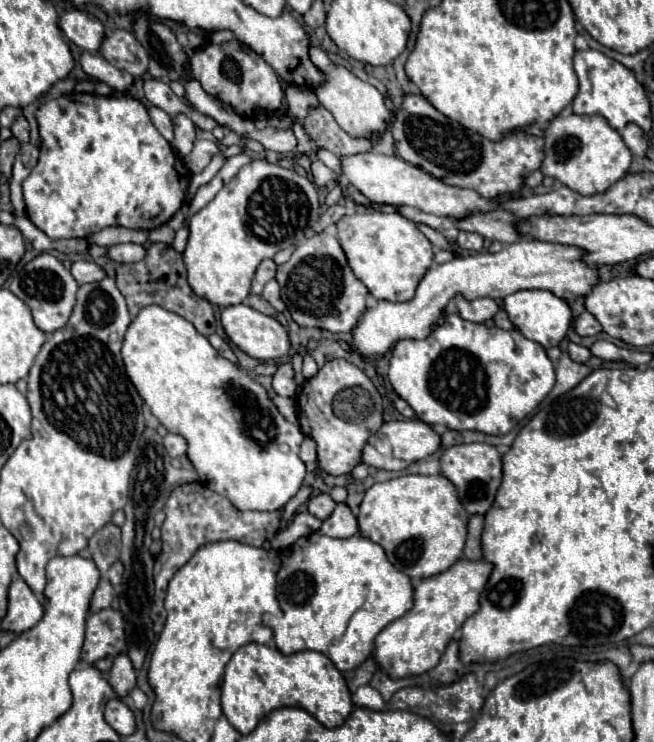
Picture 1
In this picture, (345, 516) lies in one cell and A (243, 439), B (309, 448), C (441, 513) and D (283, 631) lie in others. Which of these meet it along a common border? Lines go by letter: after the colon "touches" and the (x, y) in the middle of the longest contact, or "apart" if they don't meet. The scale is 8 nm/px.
A: apart
B: apart
C: touches (356, 522)
D: touches (337, 537)

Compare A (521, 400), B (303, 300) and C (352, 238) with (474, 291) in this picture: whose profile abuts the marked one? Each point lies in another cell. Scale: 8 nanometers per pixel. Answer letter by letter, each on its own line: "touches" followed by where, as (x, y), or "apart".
A: touches (412, 338)
B: touches (358, 320)
C: touches (415, 291)

